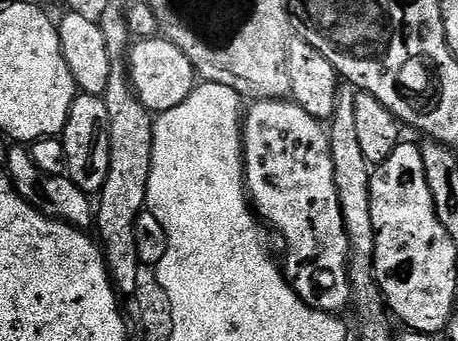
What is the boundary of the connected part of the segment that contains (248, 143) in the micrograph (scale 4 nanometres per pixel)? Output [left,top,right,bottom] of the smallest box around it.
[243,99,354,313]

